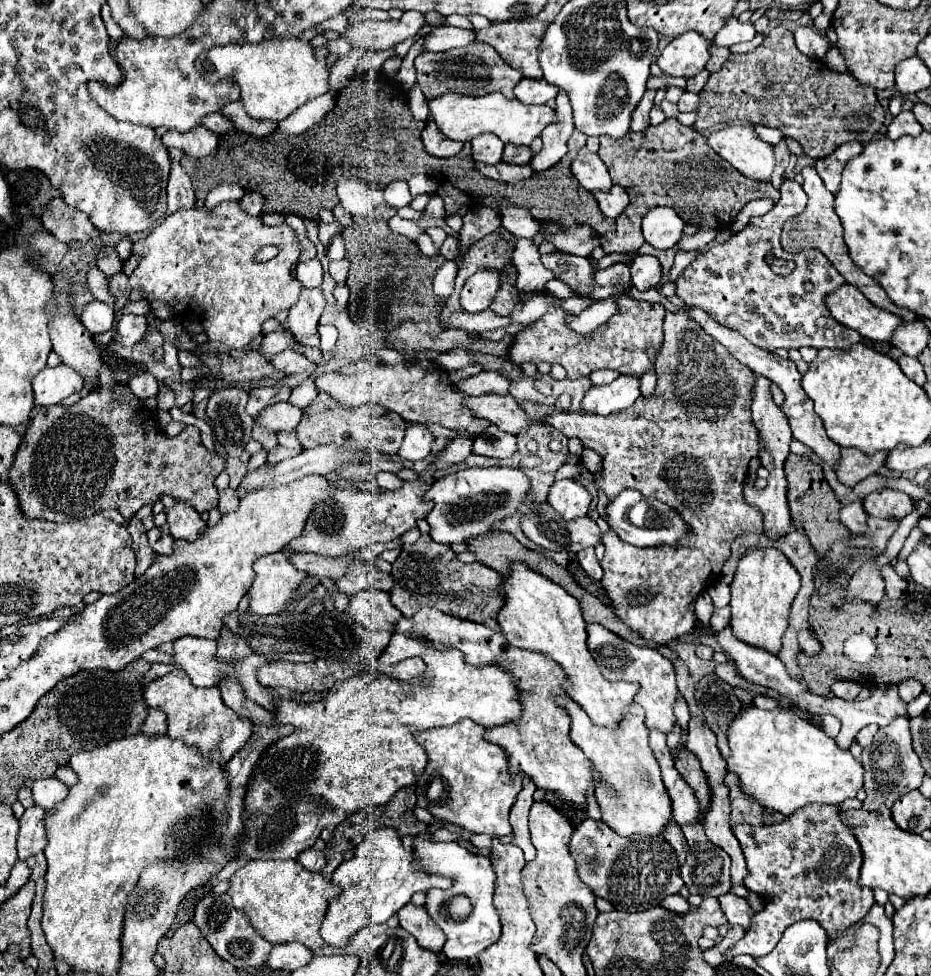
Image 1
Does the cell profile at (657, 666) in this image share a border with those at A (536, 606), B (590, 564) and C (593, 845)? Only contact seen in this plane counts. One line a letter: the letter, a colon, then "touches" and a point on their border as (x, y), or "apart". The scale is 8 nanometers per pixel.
A: touches (600, 670)
B: apart
C: apart

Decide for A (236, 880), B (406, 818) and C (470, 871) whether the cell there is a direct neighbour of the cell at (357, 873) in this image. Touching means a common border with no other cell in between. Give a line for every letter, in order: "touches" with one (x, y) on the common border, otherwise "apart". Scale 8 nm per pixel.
A: touches (326, 910)
B: touches (376, 829)
C: touches (431, 873)

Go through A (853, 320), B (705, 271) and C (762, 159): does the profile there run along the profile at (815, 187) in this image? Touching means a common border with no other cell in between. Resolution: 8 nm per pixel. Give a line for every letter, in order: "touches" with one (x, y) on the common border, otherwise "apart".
A: touches (873, 303)
B: touches (808, 250)
C: apart

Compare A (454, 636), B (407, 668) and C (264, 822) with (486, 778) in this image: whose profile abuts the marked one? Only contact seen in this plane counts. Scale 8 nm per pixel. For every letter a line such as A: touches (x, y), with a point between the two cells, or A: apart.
A: touches (500, 747)
B: apart
C: touches (439, 727)

